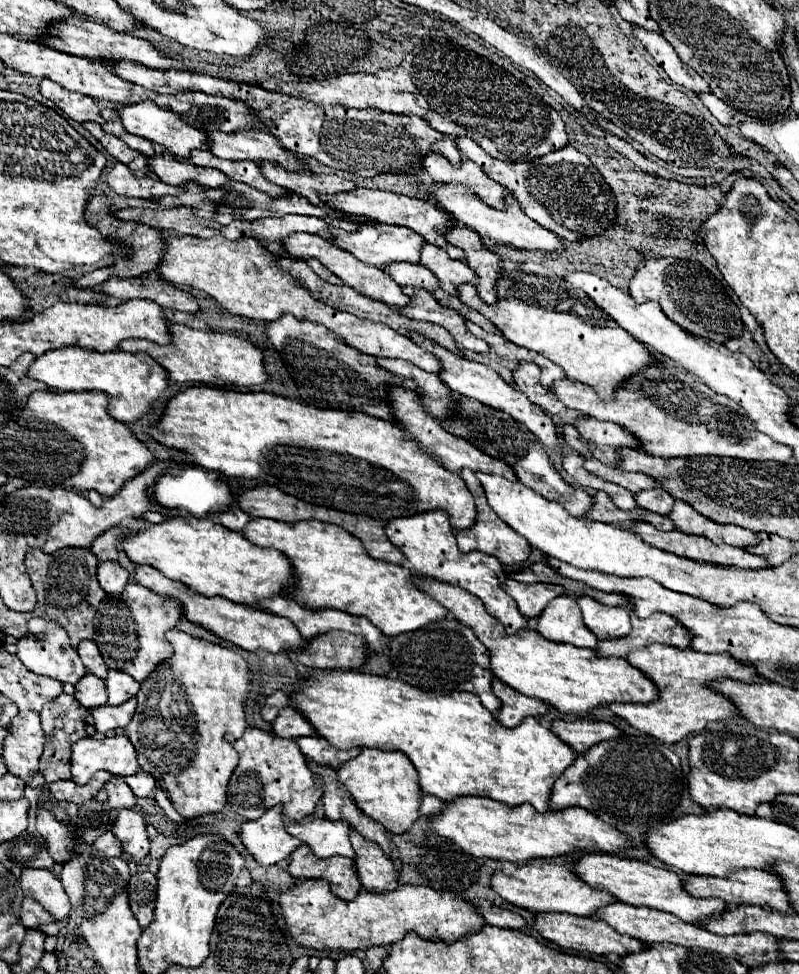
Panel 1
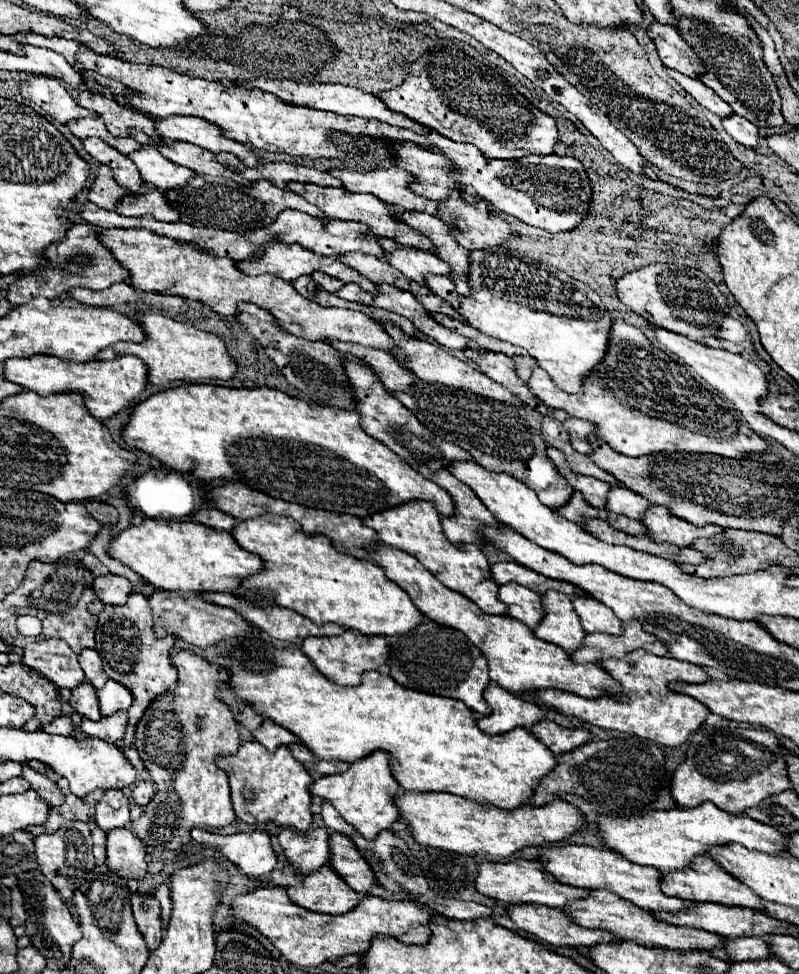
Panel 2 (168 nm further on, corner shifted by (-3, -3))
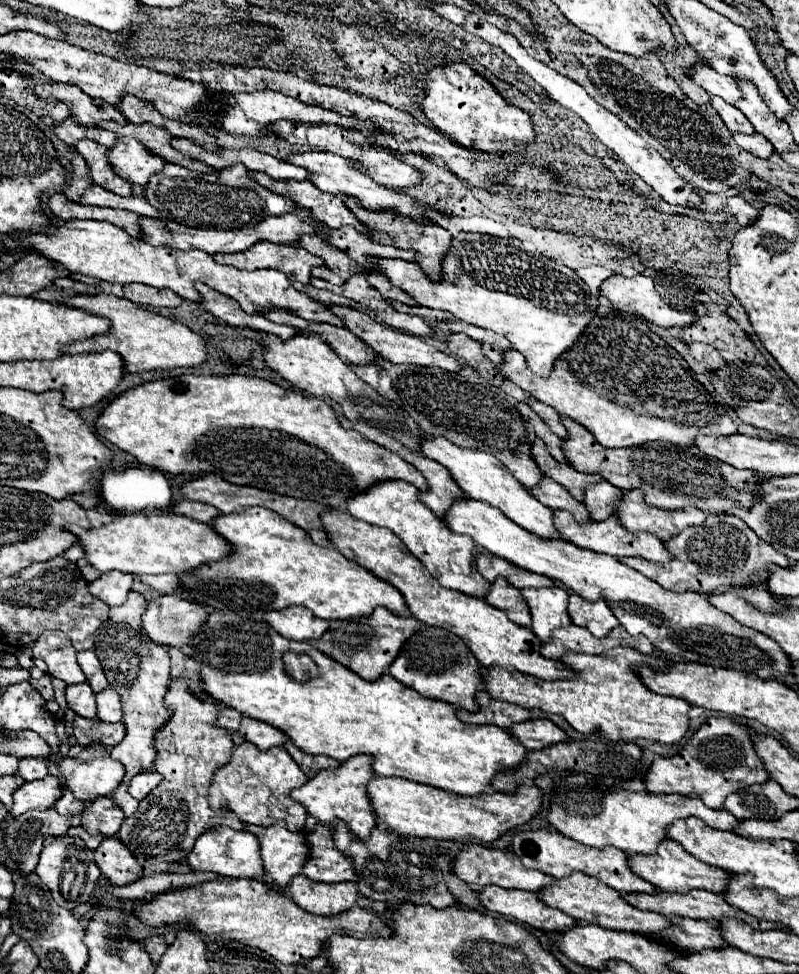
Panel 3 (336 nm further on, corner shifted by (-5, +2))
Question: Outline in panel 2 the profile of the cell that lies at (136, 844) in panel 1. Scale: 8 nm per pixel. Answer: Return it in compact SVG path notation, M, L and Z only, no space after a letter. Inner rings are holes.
M116 828L108 832L106 842L106 862L110 872L124 880L144 880L146 878L146 848L142 842L130 834L126 828Z

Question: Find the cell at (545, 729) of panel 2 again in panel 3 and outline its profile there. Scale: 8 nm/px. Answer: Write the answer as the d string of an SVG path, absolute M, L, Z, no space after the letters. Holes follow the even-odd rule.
M530 719L530 721L524 721L524 723L512 725L510 733L530 751L544 749L544 747L550 747L550 745L556 745L556 743L570 739L550 719Z

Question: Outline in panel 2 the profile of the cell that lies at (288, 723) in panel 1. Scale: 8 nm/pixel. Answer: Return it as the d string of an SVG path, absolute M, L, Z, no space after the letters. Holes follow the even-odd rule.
M264 720L264 724L260 724L260 728L256 728L254 732L252 732L252 736L254 736L254 740L256 742L260 742L268 752L274 752L278 746L288 746L288 744L294 744L294 742L298 742L298 738L292 734L292 732L288 732L286 728L282 728L282 726L278 726L276 722L272 722L272 720Z

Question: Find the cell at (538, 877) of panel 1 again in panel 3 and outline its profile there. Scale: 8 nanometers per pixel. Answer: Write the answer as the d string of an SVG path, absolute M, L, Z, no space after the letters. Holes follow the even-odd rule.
M470 843L466 845L458 855L456 855L456 863L454 863L454 873L466 881L474 891L480 891L488 885L498 885L502 889L524 889L524 891L542 891L546 885L552 885L556 879L540 873L536 869L528 869L522 865L520 857L516 857L516 853L512 851L502 851L502 849L488 849L484 845L478 843Z

